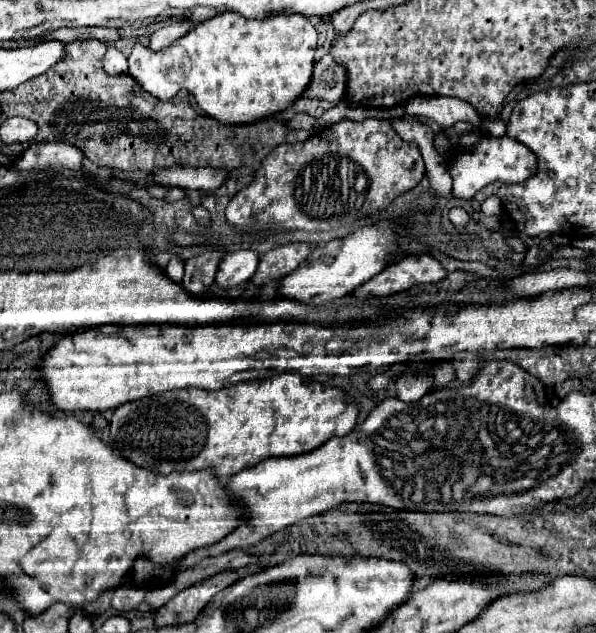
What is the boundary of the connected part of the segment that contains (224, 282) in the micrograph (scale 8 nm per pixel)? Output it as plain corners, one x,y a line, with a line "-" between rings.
237,250
223,256
215,282
219,288
233,288
239,284
245,284
257,270
259,254
255,250

